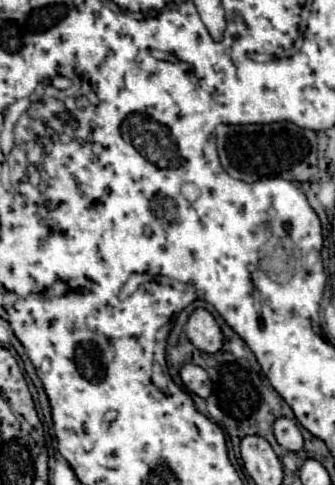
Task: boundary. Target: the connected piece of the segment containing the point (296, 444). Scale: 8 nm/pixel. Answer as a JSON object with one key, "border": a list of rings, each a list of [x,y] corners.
{"border":[[[278,418],[278,422],[274,422],[274,436],[282,448],[286,448],[290,452],[302,450],[302,434],[294,420]]]}

